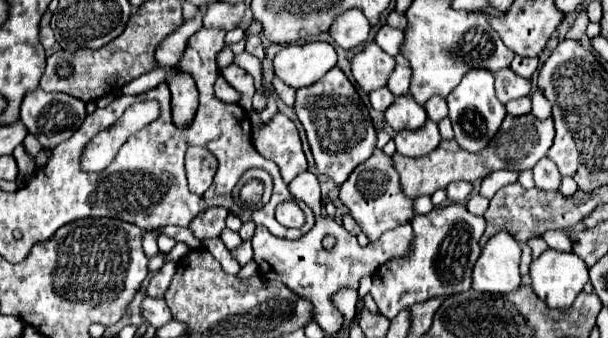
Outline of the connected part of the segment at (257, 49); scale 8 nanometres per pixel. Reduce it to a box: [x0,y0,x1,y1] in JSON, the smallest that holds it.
[245,35,265,59]

